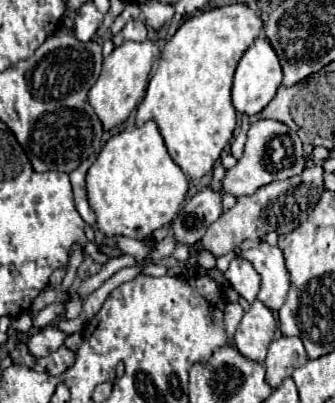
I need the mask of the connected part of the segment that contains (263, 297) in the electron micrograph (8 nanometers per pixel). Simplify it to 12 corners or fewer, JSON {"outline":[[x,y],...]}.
{"outline":[[279,247],[243,251],[261,275],[259,301],[277,311],[289,291]]}

